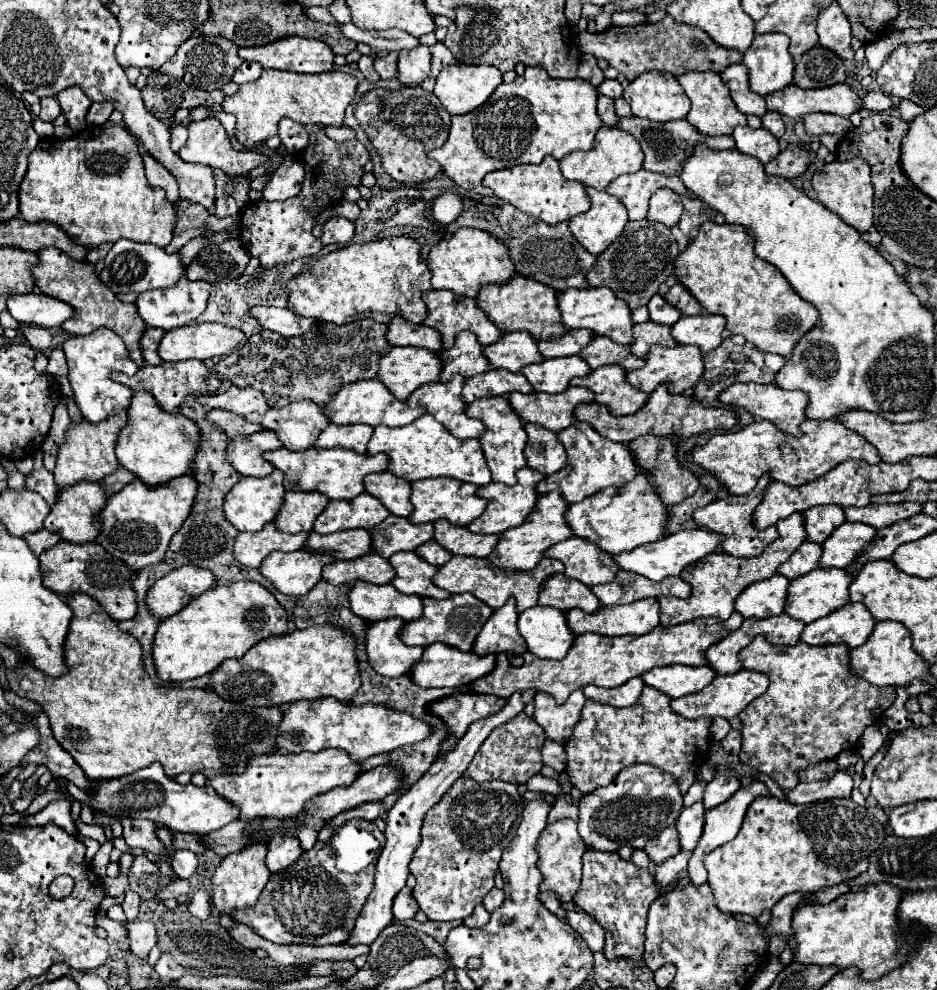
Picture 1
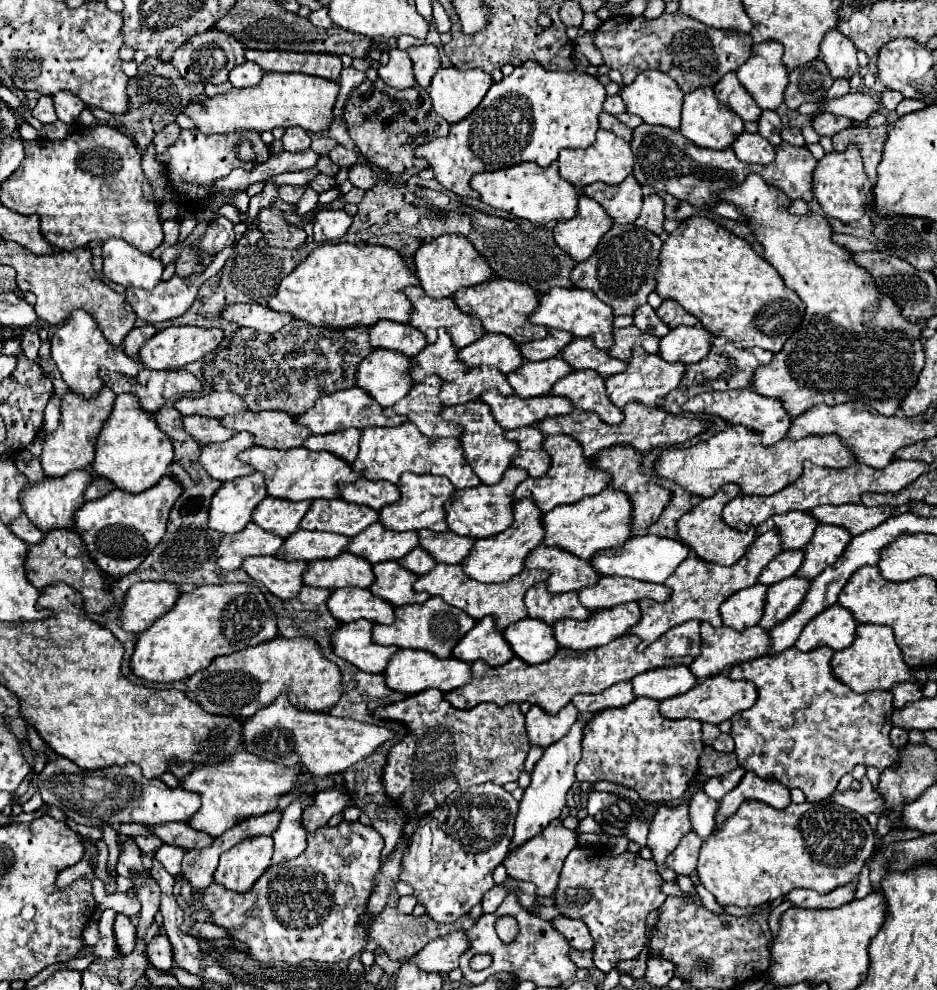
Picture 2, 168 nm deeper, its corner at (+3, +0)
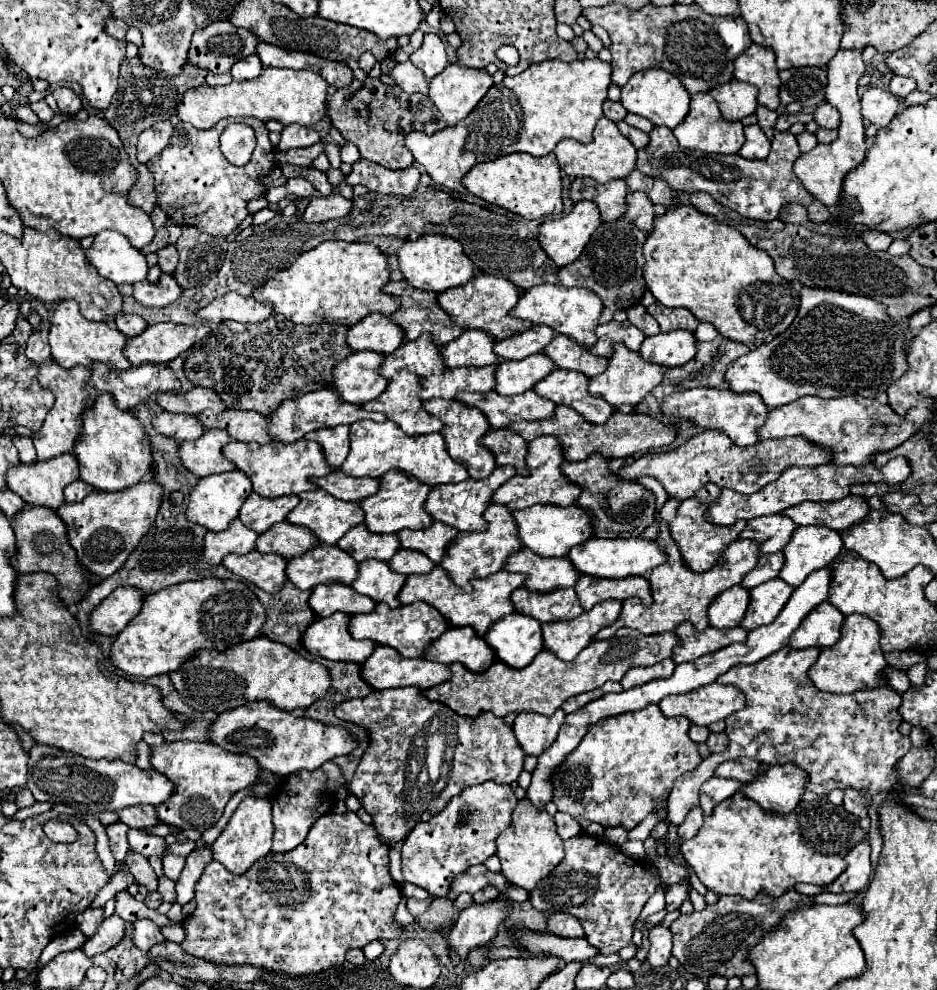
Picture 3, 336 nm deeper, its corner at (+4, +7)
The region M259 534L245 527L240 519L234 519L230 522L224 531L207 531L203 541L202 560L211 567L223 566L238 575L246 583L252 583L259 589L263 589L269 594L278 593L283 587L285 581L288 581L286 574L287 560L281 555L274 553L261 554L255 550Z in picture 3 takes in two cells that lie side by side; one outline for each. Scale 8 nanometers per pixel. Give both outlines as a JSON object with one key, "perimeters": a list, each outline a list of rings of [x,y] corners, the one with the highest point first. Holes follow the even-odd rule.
{"perimeters":[[[[240,519],[230,522],[224,531],[207,531],[203,541],[202,560],[211,567],[218,567],[223,556],[228,554],[244,555],[255,550],[259,534],[245,527]]],[[[253,550],[244,555],[228,554],[223,556],[220,566],[238,575],[238,579],[252,583],[269,594],[278,593],[288,581],[287,560],[274,553],[261,554]]]]}

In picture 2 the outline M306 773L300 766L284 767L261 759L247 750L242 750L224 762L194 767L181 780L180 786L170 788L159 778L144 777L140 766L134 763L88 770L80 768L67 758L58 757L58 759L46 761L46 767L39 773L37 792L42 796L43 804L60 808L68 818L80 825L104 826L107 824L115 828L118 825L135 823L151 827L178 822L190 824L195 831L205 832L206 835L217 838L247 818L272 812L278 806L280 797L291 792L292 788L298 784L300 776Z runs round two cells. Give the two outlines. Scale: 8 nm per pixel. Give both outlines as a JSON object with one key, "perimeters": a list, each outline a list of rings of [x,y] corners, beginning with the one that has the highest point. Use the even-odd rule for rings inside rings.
{"perimeters":[[[[247,750],[236,752],[231,759],[221,763],[198,765],[181,780],[181,787],[201,794],[201,808],[187,824],[195,831],[217,838],[247,818],[272,812],[280,797],[291,792],[300,776],[306,773],[300,766],[284,767]]],[[[58,757],[58,759],[46,761],[46,767],[39,775],[37,792],[42,796],[43,804],[60,808],[68,818],[84,826],[104,826],[107,824],[115,828],[118,825],[135,823],[151,827],[170,822],[188,823],[201,808],[201,794],[189,792],[181,785],[170,788],[159,778],[144,777],[140,766],[134,763],[88,770],[80,768],[67,758]]]]}

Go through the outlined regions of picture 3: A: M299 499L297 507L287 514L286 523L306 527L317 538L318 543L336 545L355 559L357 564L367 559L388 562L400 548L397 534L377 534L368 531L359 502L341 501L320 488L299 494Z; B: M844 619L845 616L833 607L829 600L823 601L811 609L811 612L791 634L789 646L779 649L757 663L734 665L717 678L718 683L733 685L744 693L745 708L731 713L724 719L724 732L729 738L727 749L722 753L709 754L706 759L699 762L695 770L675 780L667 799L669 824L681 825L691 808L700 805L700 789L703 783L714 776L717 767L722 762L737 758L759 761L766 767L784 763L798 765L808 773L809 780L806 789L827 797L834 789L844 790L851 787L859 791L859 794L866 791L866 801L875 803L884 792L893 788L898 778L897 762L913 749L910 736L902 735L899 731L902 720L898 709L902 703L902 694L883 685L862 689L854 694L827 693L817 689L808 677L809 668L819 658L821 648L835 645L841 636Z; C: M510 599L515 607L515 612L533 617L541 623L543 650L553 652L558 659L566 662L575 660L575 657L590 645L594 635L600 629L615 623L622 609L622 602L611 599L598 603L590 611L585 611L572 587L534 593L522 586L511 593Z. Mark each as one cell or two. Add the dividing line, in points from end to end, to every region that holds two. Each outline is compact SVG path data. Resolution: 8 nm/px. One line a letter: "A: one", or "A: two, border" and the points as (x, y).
A: two, border (363, 524), (360, 523), (351, 528), (336, 544)
B: two, border (788, 646), (793, 648), (816, 646), (820, 649)
C: two, border (583, 609), (579, 614), (568, 620), (550, 621), (541, 624)

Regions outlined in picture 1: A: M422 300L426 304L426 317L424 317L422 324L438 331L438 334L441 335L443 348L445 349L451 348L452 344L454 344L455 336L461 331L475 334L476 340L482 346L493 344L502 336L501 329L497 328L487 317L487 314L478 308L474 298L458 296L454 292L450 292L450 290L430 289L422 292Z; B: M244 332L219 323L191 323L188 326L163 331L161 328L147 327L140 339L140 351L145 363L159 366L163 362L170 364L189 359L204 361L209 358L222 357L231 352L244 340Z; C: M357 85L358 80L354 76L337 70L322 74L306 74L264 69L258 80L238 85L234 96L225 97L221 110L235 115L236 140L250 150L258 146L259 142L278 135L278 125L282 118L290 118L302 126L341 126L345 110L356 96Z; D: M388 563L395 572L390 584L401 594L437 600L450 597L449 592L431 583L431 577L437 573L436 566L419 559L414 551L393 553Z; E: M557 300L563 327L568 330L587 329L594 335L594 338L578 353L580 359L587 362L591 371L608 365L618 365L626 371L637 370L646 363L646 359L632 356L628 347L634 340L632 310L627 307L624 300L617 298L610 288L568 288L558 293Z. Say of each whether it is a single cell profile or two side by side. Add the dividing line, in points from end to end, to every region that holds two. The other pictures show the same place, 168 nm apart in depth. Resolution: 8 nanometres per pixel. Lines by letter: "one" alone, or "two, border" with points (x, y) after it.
A: one
B: two, border (165, 331), (157, 346), (158, 356), (163, 361)
C: one
D: one
E: two, border (594, 336), (604, 335), (617, 343), (627, 345)

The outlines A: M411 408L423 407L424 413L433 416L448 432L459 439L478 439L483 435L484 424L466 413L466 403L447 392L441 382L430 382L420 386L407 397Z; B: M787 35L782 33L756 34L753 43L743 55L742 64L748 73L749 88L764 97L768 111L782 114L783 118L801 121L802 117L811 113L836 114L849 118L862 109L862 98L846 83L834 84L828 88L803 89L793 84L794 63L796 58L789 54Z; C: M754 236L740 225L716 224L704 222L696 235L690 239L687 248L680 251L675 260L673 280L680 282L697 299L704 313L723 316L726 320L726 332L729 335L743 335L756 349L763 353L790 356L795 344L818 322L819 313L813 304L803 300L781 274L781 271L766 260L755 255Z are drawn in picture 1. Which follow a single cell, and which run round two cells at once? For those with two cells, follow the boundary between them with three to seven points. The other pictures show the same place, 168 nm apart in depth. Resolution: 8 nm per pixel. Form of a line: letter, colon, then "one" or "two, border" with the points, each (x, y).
A: one
B: two, border (792, 83), (778, 90), (764, 97)
C: one

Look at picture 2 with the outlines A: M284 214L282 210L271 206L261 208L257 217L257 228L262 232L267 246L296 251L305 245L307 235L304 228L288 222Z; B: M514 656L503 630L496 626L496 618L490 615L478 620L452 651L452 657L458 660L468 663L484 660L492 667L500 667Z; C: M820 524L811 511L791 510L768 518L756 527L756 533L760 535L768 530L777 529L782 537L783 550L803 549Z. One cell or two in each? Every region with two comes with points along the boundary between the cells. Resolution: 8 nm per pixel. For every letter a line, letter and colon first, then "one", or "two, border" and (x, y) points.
A: one
B: one
C: one

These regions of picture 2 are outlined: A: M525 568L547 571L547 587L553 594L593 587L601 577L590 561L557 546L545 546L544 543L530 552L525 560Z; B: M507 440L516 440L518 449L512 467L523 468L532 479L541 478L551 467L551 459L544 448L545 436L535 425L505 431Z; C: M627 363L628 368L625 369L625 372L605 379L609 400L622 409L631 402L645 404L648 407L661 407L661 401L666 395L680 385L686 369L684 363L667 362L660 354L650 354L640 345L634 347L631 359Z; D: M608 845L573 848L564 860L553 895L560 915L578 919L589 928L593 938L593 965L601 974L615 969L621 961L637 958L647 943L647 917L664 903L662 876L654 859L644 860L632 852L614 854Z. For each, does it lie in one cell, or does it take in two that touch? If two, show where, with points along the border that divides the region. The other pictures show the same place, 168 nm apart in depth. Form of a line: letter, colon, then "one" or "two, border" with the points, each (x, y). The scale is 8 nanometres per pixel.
A: one
B: one
C: one
D: one

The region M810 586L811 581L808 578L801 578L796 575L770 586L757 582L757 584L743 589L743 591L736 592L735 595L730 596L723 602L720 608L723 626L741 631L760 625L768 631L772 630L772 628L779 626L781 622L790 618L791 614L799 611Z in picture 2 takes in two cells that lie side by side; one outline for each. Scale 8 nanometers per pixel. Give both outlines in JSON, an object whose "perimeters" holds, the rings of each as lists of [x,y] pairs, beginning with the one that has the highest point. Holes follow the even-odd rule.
{"perimeters":[[[[796,575],[770,585],[759,625],[769,631],[790,618],[791,614],[799,611],[810,586],[808,578]]],[[[757,582],[743,591],[736,592],[723,602],[720,608],[723,626],[741,631],[759,625],[764,615],[768,587]]]]}

